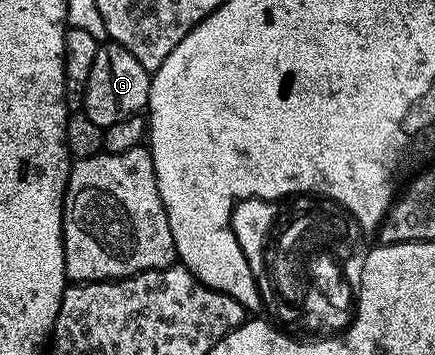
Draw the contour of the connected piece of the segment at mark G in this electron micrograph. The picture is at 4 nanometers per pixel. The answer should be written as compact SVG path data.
M110 41L100 42L89 81L85 85L82 114L87 115L93 125L102 128L114 125L116 121L125 121L125 117L130 115L140 114L149 101L151 76L152 72L146 71L129 49Z

